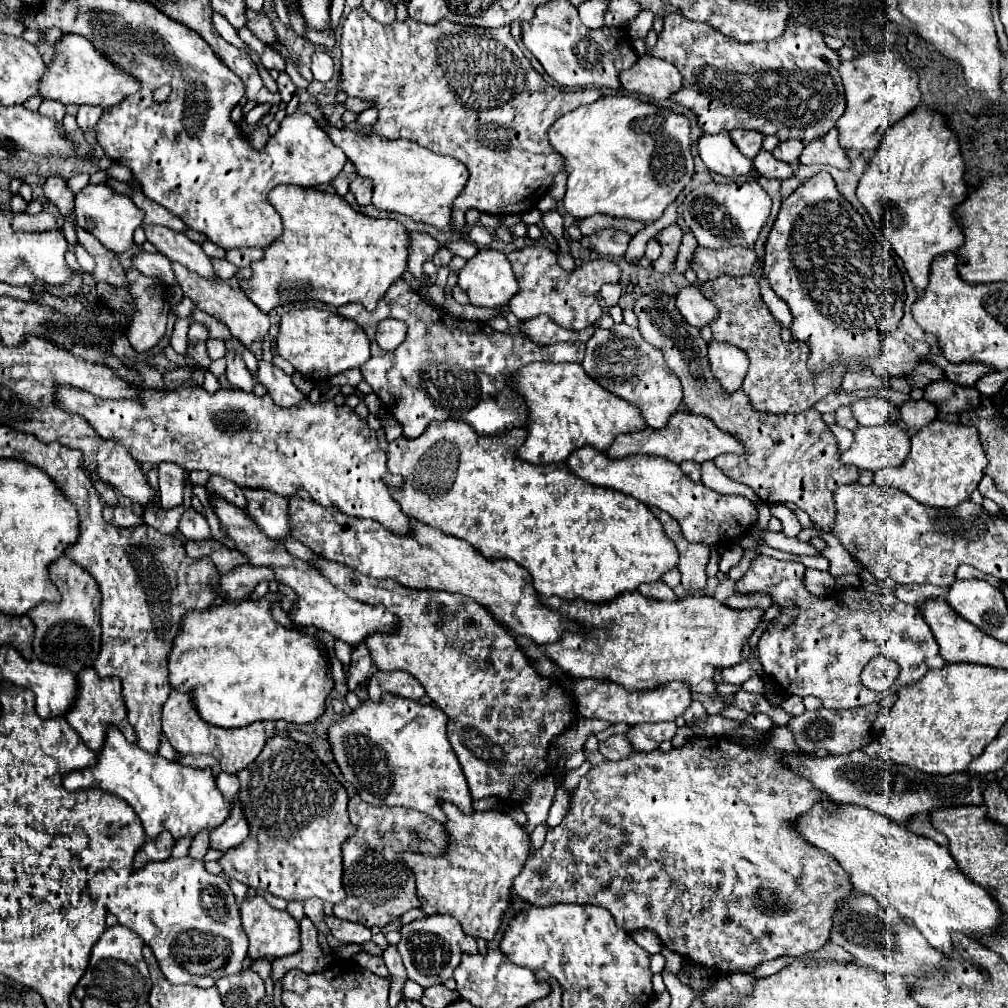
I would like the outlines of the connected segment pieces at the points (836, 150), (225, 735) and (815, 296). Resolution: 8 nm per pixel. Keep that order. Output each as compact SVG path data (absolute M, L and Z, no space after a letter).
M832 128L824 138L806 144L800 156L800 164L830 164L840 170L850 168L848 154L846 150L840 148L840 142L838 142L838 130Z
M176 690L170 692L170 696L162 708L162 730L168 736L168 740L176 752L180 752L180 754L196 754L196 752L198 754L210 754L220 762L222 770L228 774L236 774L238 770L252 764L258 758L258 754L262 752L264 742L266 742L262 722L254 722L250 726L234 728L234 730L206 724L198 716L198 710L194 708L192 696L176 692Z
M820 172L806 180L792 196L782 202L770 238L766 242L764 276L772 290L788 304L792 312L790 334L810 348L810 370L824 372L832 364L842 364L846 372L862 372L870 368L870 360L882 350L882 334L898 326L906 300L902 274L894 258L866 228L862 216L838 196L834 180L828 172Z

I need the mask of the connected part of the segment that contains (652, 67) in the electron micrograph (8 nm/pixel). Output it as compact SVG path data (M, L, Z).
M650 54L640 56L632 68L624 70L620 74L620 82L628 92L638 92L654 100L666 100L682 88L682 76L678 68Z

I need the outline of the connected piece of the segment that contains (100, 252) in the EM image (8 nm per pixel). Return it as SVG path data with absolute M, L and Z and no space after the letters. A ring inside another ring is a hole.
M76 228L78 232L78 240L80 244L94 256L96 260L96 270L92 272L92 276L96 276L96 280L100 282L108 282L110 286L114 288L124 288L128 290L128 280L126 280L126 274L116 258L114 252L110 252L108 248L104 248L92 234L88 234L86 230L82 228Z

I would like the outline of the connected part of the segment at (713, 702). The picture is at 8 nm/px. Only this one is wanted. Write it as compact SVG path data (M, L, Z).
M694 694L692 698L694 698L694 700L702 700L702 706L704 706L704 710L706 710L708 714L718 714L718 712L724 708L722 696L710 698L710 696L704 696L704 694Z

